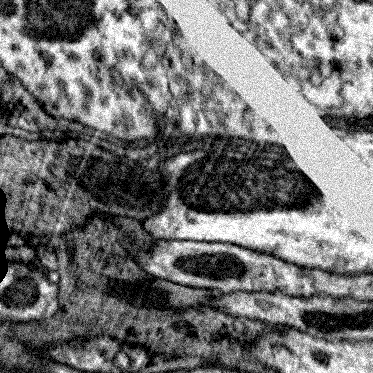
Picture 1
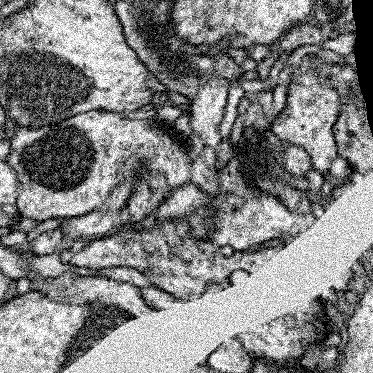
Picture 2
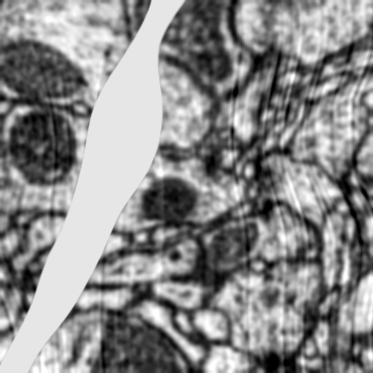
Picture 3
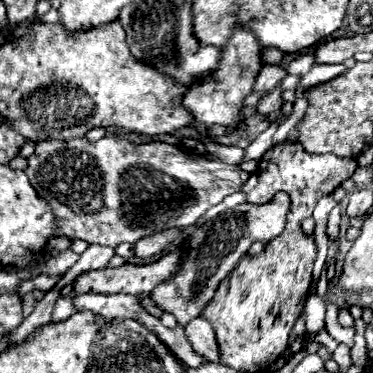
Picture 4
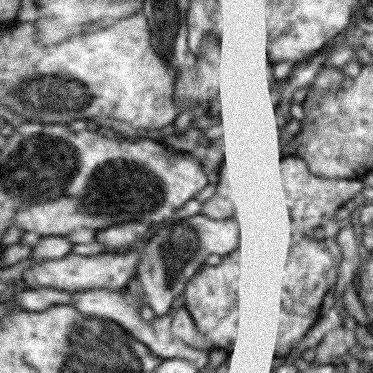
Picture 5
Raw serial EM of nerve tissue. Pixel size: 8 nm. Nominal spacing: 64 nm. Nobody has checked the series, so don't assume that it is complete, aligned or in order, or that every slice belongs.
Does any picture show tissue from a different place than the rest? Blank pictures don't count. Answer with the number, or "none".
1

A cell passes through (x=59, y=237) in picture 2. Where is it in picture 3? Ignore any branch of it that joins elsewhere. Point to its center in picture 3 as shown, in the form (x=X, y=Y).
(x=4, y=246)

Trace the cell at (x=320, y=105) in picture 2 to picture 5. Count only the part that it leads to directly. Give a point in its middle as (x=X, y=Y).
(x=338, y=146)

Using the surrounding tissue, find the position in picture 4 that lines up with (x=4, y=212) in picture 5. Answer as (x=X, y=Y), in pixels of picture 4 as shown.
(x=57, y=220)

